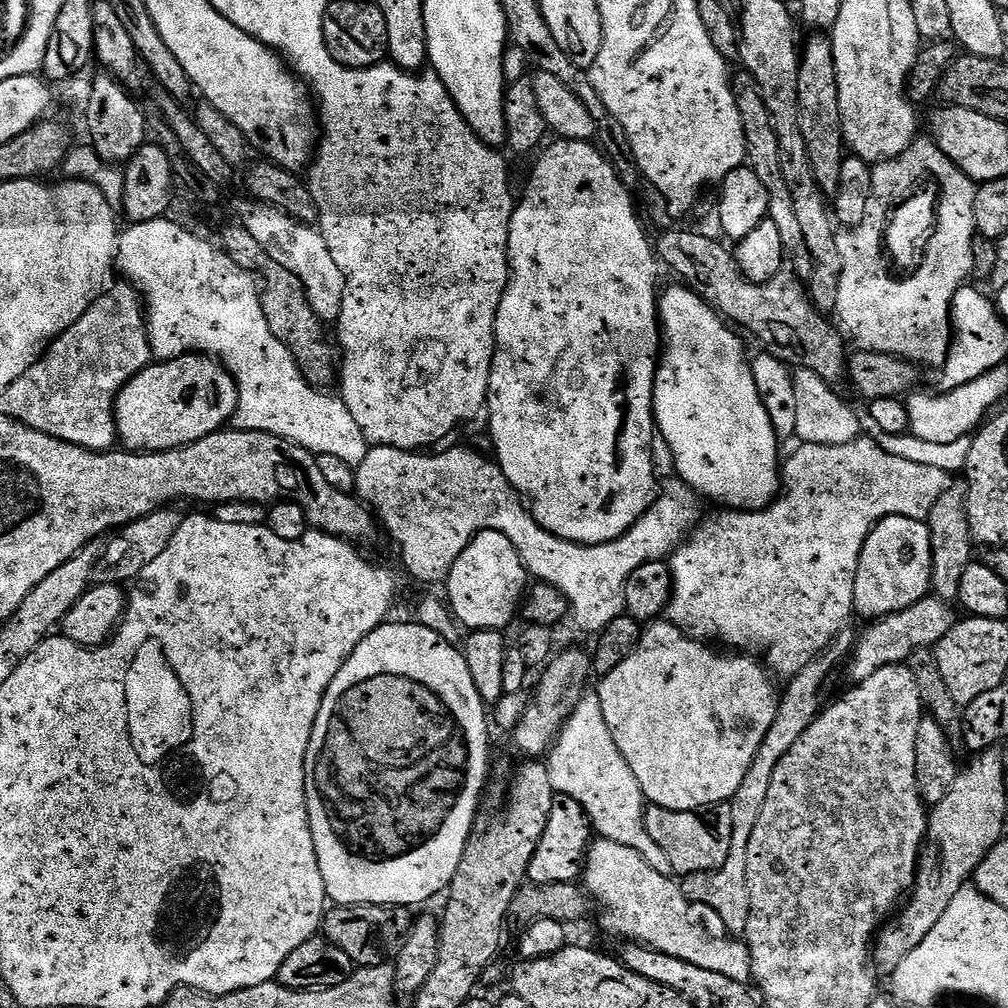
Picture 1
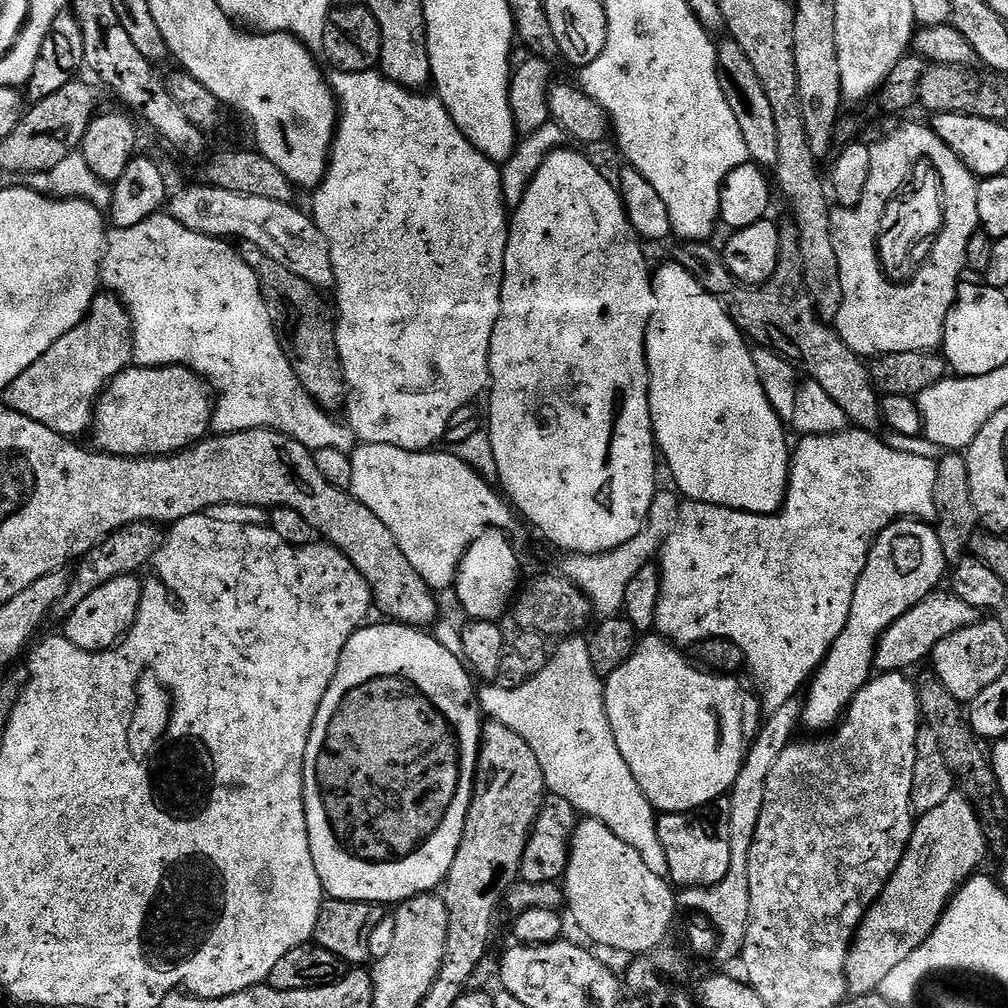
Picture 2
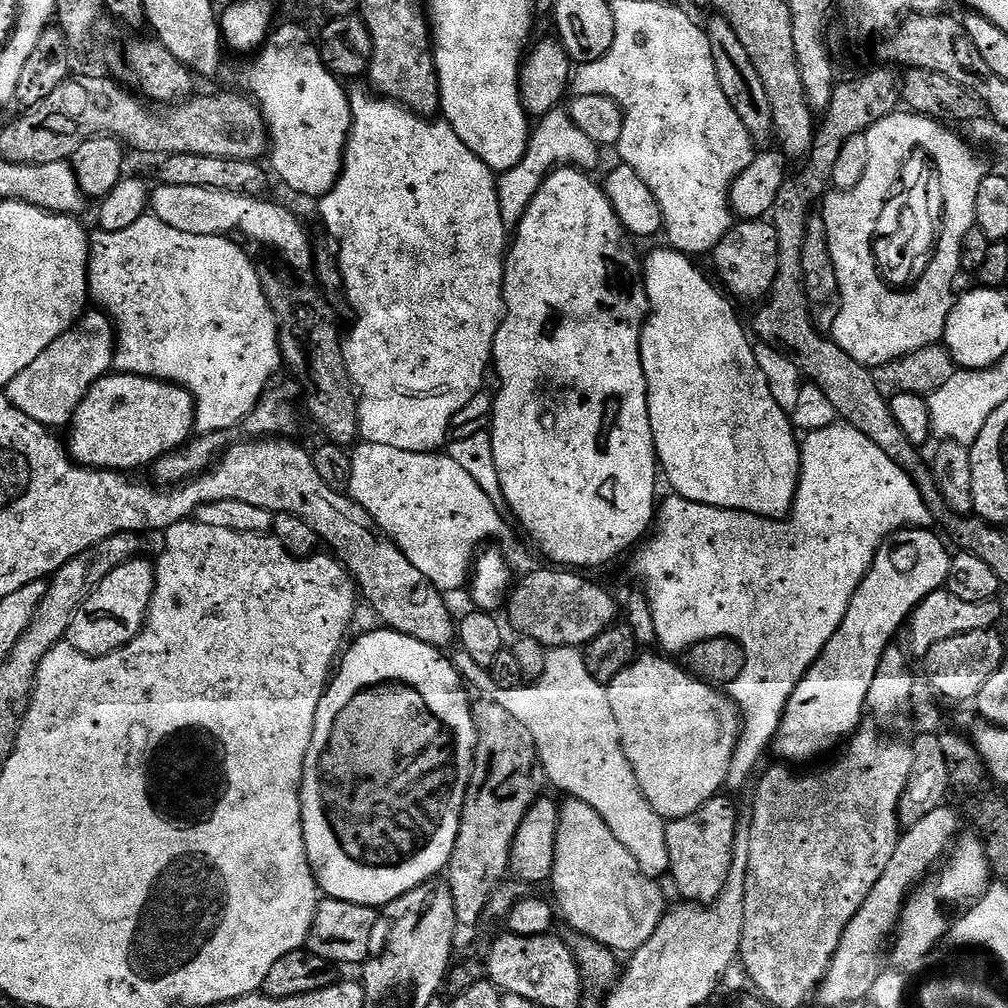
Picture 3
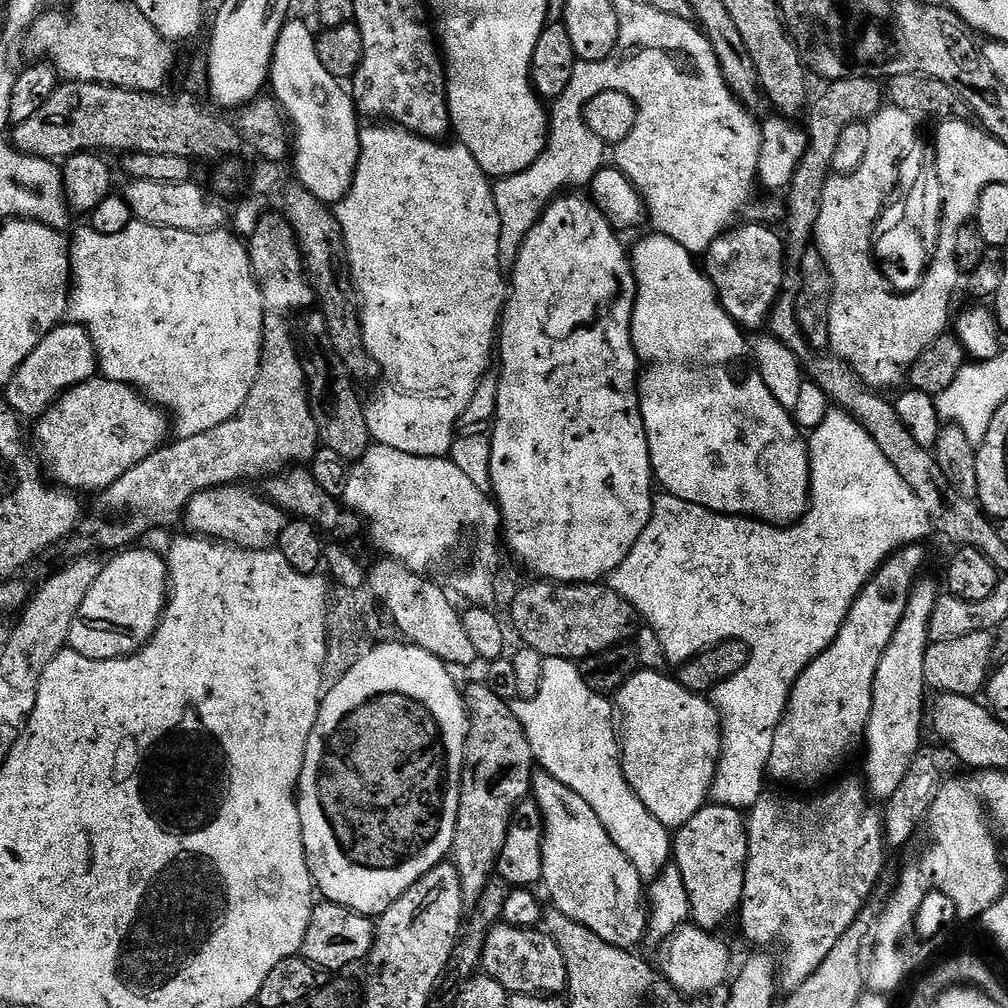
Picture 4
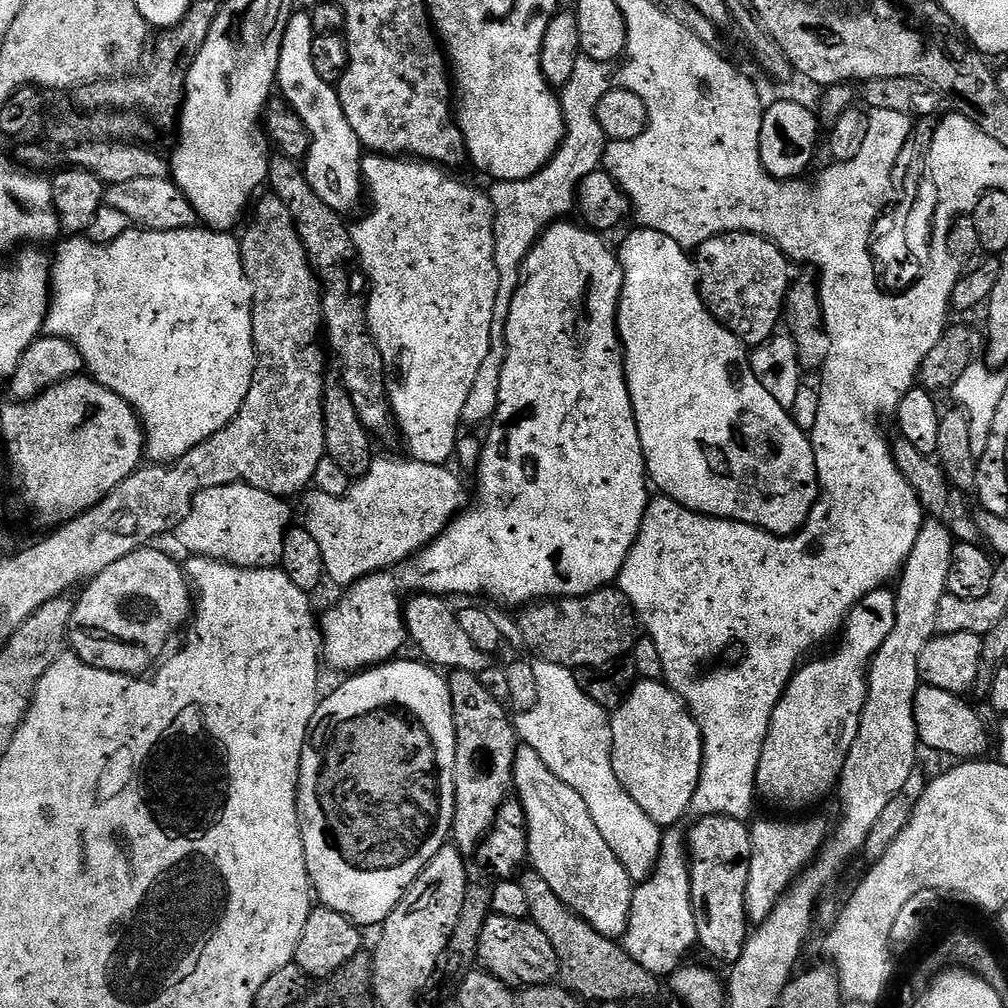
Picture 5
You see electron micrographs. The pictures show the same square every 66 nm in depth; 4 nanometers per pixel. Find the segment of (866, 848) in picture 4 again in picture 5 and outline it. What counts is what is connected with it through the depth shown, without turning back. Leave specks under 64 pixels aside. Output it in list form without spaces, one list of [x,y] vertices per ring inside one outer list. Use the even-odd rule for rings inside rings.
[[[756,820],[751,821],[752,849],[750,850],[750,878],[746,882],[746,914],[749,921],[759,922],[774,910],[776,901],[784,895],[797,876],[816,858],[830,835],[830,824],[824,820]]]

